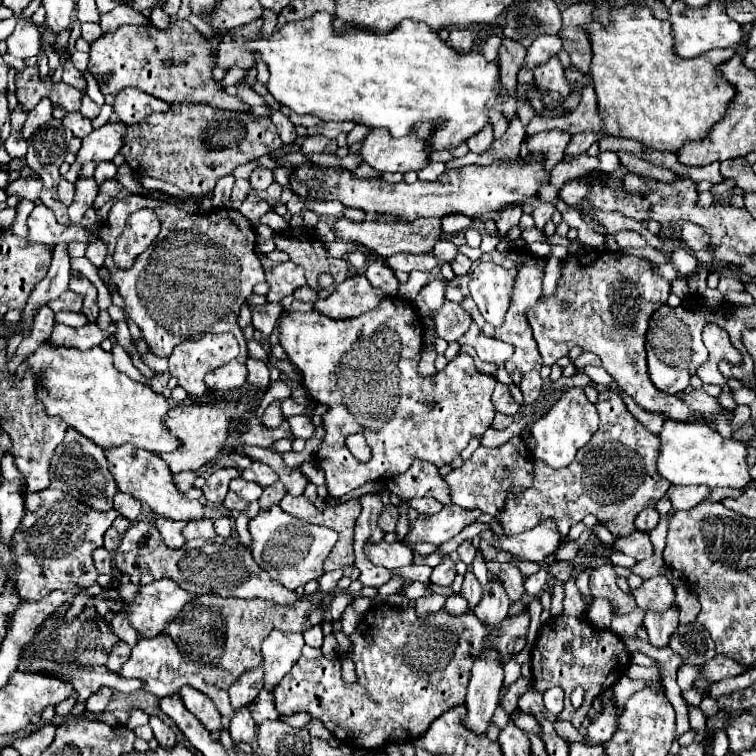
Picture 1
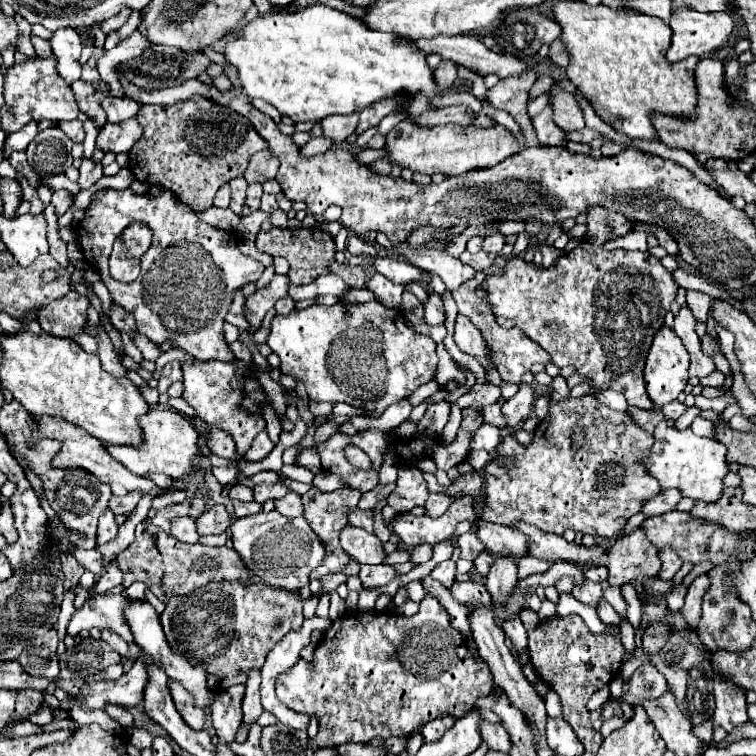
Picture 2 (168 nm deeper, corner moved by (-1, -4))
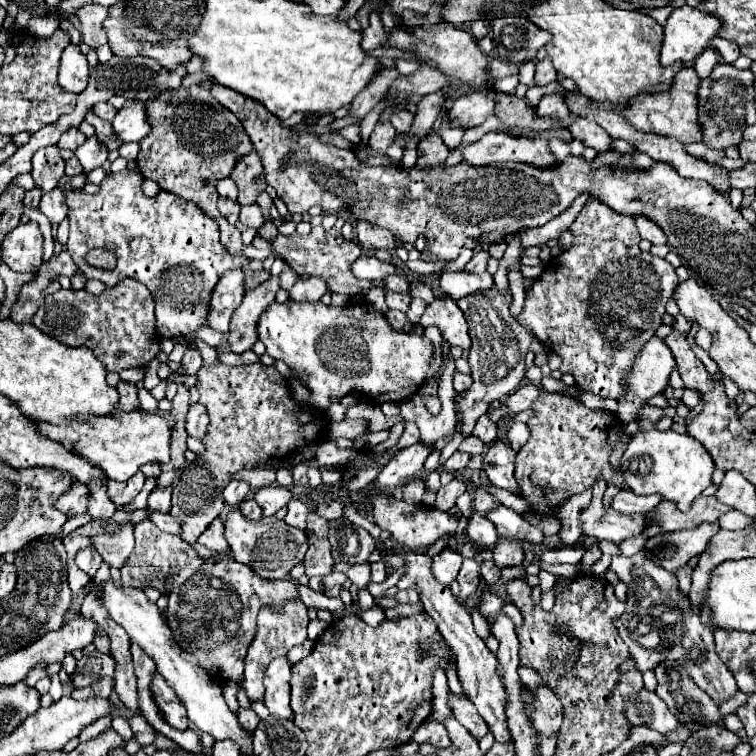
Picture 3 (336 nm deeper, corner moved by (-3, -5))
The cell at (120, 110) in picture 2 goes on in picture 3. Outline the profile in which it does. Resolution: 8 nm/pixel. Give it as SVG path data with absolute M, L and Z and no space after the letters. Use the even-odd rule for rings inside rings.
M98 103L96 107L92 107L92 111L94 111L94 115L98 115L104 121L112 121L114 119L114 113L116 113L110 103Z

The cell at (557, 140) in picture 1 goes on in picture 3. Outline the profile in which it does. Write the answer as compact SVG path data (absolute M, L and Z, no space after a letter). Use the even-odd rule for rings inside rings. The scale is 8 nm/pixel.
M550 93L550 95L542 97L542 101L536 107L536 113L538 115L566 117L570 111L568 111L568 105L566 105L566 101L564 101L564 97L560 93Z

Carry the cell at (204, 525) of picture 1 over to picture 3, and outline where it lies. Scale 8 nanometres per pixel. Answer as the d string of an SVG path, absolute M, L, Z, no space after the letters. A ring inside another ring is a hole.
M150 513L148 519L150 519L152 523L156 523L156 527L158 527L160 531L172 533L172 535L180 535L180 523L178 523L178 519L174 519L172 515L168 515L168 513Z

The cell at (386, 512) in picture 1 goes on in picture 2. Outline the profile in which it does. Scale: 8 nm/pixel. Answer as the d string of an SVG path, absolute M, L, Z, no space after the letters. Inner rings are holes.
M352 510L350 512L350 524L352 526L360 526L360 528L364 528L366 532L370 532L370 534L374 534L374 512L370 510Z

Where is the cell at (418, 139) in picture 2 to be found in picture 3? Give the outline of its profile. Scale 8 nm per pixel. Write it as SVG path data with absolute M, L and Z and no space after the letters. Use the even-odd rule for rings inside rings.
M486 133L480 141L460 149L464 153L464 161L476 167L494 161L528 163L540 169L560 165L560 161L548 147L548 141L540 137L526 139L526 137L512 137L508 133Z

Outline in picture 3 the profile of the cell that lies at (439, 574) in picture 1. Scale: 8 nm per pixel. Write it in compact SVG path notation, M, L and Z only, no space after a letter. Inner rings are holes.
M444 549L442 553L438 553L438 555L432 557L432 573L436 575L436 579L440 583L450 585L458 577L462 559L464 557L460 553L456 553L452 549Z

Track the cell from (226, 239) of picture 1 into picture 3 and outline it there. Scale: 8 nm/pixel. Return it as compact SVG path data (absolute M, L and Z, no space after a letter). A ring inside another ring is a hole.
M128 169L118 171L118 175L110 173L96 195L62 185L70 221L70 239L66 243L68 253L86 279L116 285L118 281L132 277L144 283L156 301L158 335L174 337L192 333L202 327L206 319L208 301L218 279L228 269L246 267L248 259L230 255L222 247L216 221L204 215L196 203L188 203L168 191L160 191L156 197L146 197L140 185L142 177ZM96 247L118 255L114 271L98 271L84 261L86 253Z

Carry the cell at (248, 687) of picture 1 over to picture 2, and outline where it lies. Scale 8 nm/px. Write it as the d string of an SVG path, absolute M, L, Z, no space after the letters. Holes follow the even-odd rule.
M238 684L232 686L228 690L224 690L222 694L218 694L210 706L210 714L212 714L212 724L218 732L220 742L232 742L240 724L242 724L242 694L244 694L246 686Z

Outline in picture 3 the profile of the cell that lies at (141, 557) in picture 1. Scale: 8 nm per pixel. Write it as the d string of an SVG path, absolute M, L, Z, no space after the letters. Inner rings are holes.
M148 519L134 525L134 537L136 537L136 549L120 569L120 575L122 575L120 581L124 583L124 587L140 587L140 589L156 587L160 589L160 593L166 595L170 587L184 583L192 573L200 571L204 563L204 559L200 559L186 541L182 541L178 535L162 533Z

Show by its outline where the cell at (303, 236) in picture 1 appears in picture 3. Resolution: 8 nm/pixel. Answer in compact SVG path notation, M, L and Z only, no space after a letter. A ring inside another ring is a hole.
M266 221L258 233L268 239L279 256L298 273L298 275L304 275L304 277L322 277L330 283L330 291L332 293L344 293L344 295L360 295L360 293L368 293L372 283L368 281L360 281L352 275L350 271L350 265L352 261L356 261L362 253L360 245L354 243L354 241L346 241L342 237L342 233L338 229L330 229L326 231L324 227L314 227L310 235L302 237L298 233L294 233L292 237L284 237L284 235L276 231L276 225L272 221Z

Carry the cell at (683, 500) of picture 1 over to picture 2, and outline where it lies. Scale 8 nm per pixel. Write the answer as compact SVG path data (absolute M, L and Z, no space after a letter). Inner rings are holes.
M677 489L662 490L656 498L652 498L650 502L646 502L646 506L642 508L642 512L648 514L648 516L672 512L678 506L680 500L682 500L682 494L678 494Z

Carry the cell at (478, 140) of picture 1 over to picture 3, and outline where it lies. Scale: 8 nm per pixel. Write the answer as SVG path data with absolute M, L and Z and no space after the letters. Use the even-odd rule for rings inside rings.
M394 111L392 117L390 117L390 123L394 125L394 129L396 129L398 133L408 131L408 129L410 129L408 125L412 123L412 113L408 113L408 111Z

